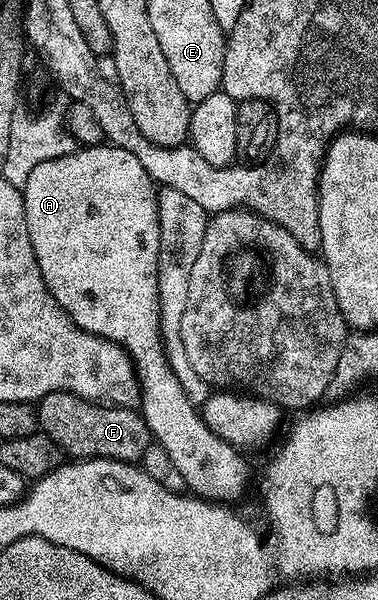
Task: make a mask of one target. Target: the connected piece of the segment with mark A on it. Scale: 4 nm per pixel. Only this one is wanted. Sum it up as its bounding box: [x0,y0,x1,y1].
[24,142,245,502]

